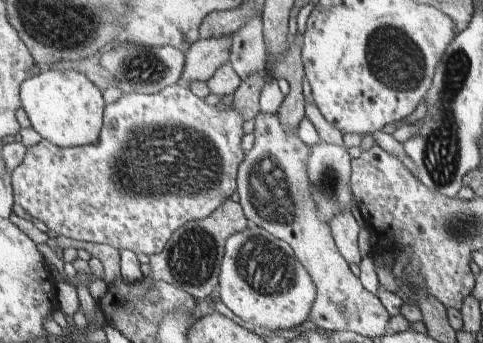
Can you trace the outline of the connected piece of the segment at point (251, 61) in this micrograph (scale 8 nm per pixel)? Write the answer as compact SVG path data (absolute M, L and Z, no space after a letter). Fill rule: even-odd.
M257 17L232 36L231 64L243 80L266 70L268 48L264 39L264 20Z

